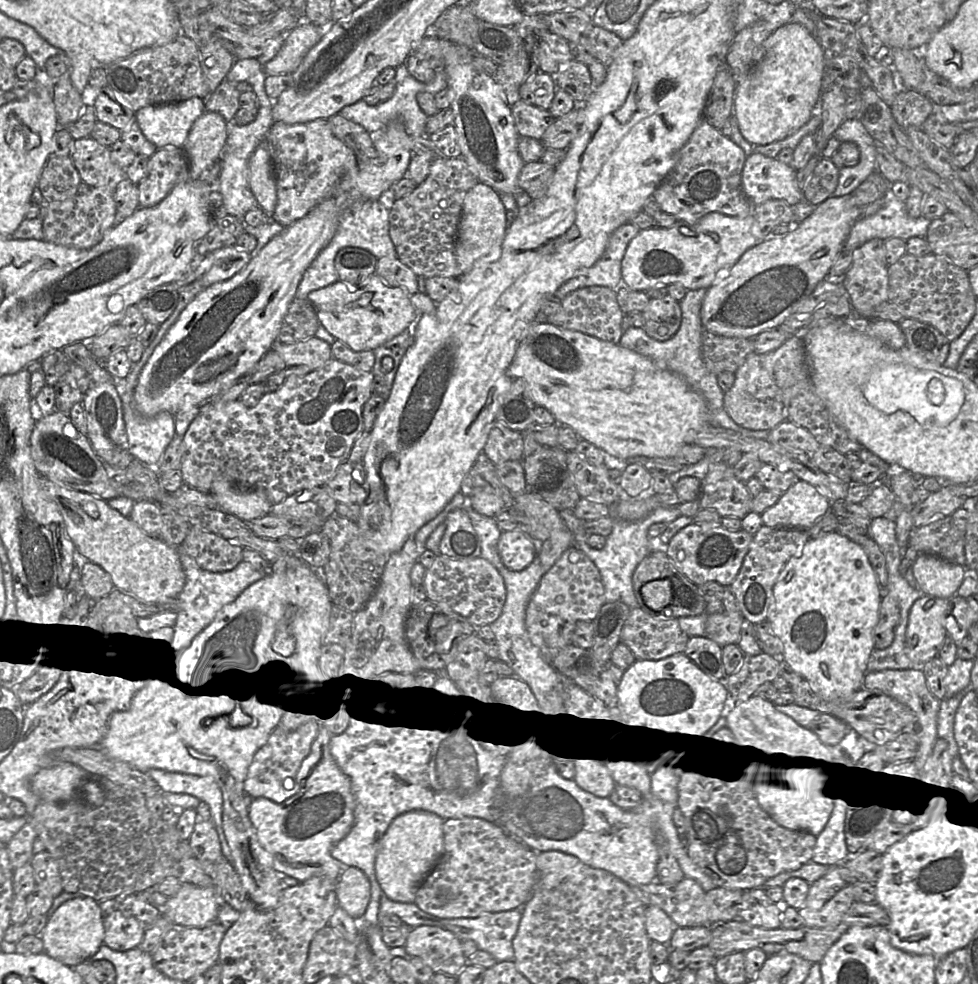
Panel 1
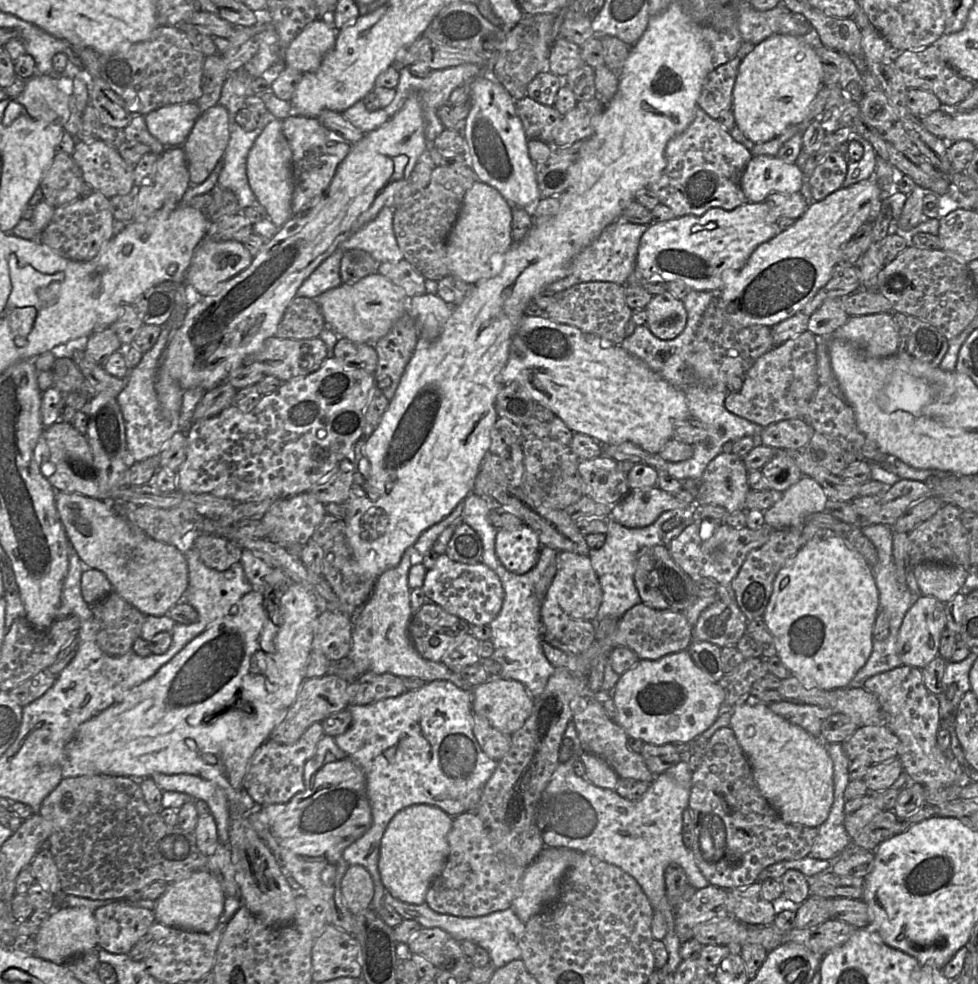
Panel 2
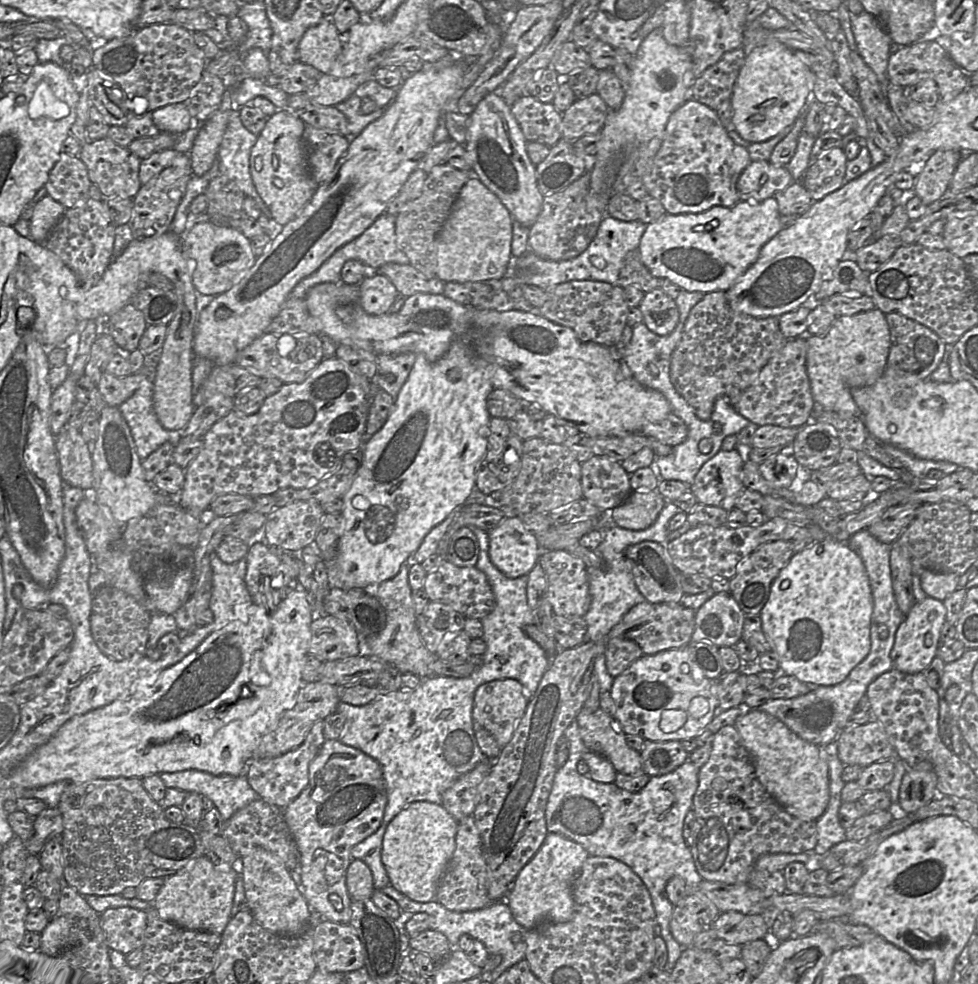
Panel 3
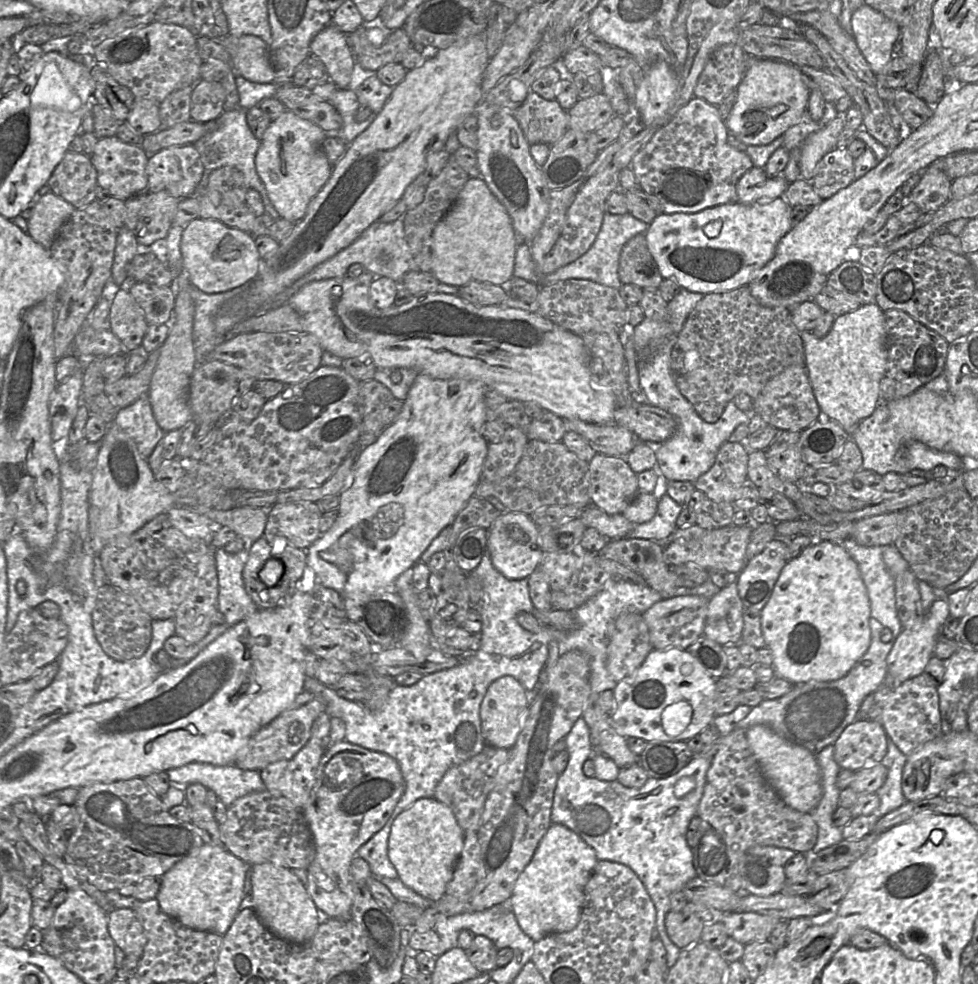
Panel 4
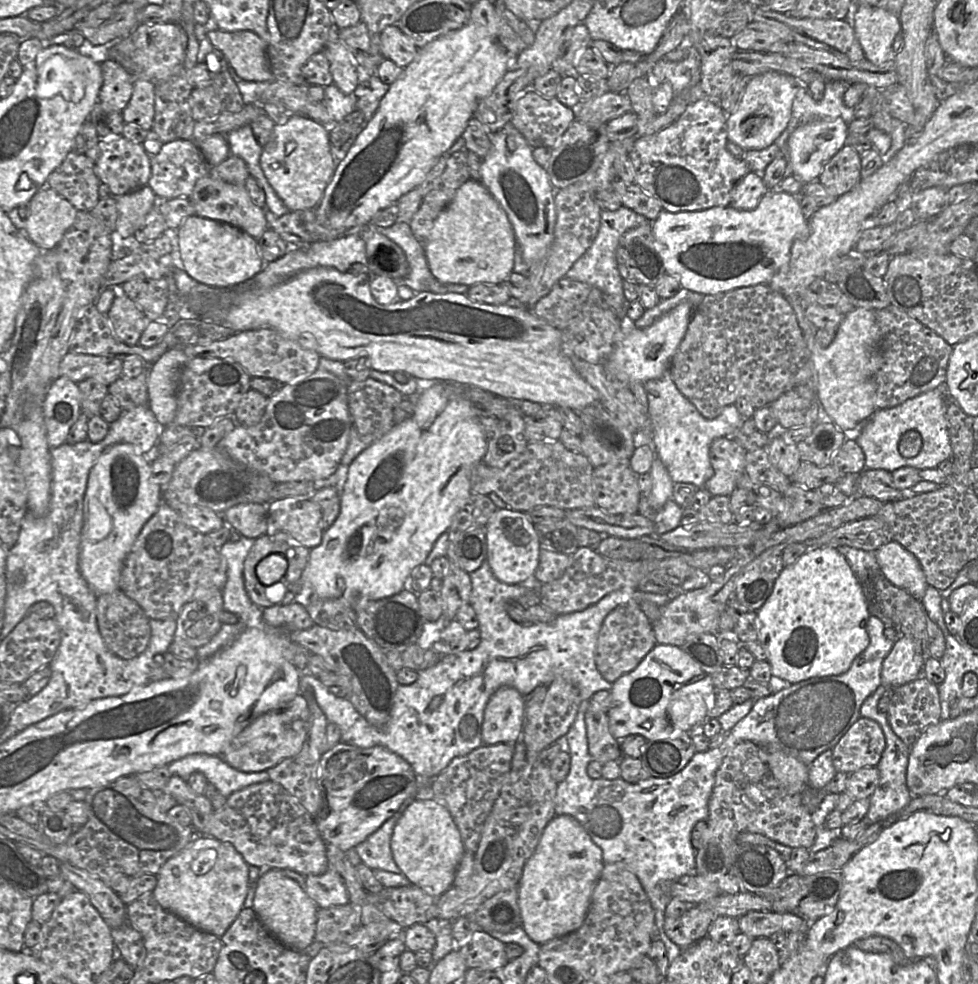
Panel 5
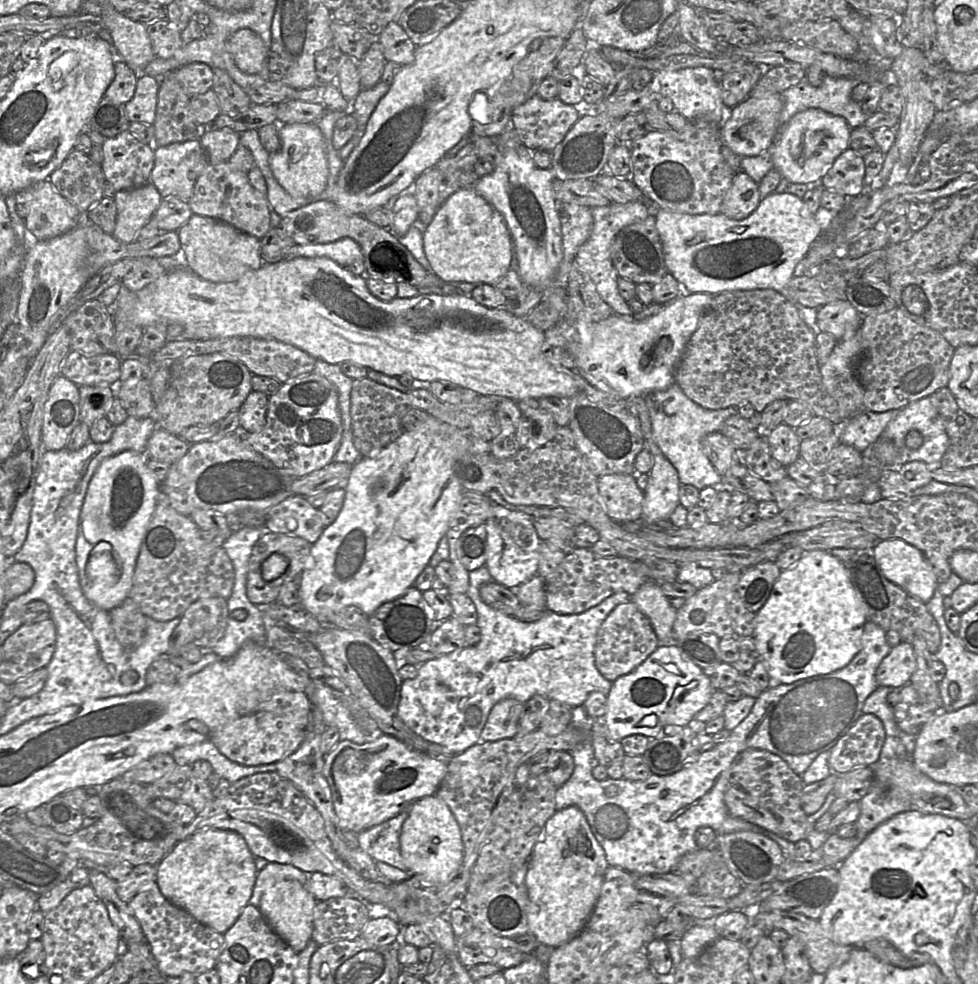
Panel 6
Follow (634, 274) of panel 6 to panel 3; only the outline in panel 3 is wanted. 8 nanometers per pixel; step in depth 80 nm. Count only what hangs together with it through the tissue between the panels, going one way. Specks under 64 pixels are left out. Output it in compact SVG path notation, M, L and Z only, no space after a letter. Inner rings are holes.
M635 249L625 257L624 265L619 274L618 285L623 288L634 285L647 293L660 289L663 285L663 279L651 274L641 261L639 249Z

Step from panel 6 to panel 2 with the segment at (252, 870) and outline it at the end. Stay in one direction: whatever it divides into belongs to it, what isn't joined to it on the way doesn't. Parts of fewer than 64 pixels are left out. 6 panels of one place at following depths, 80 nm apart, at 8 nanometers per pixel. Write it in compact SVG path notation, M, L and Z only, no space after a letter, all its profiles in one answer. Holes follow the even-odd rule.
M199 870L189 877L168 884L163 895L156 900L156 920L166 926L209 933L216 929L224 910L226 895L217 878L207 870Z

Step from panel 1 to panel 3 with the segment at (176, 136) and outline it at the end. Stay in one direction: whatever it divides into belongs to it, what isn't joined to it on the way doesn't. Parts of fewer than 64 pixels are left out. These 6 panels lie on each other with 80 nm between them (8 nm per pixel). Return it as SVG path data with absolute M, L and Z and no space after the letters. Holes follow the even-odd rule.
M184 103L169 104L152 112L152 119L160 132L179 135L193 128L196 122Z

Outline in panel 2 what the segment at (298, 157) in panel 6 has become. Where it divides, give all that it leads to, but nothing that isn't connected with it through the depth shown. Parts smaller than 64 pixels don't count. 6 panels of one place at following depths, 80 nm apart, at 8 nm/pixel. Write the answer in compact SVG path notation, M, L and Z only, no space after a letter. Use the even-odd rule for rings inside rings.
M271 118L255 140L247 158L247 177L250 188L265 208L267 218L278 228L292 218L291 202L294 190L292 151L283 134L283 120Z

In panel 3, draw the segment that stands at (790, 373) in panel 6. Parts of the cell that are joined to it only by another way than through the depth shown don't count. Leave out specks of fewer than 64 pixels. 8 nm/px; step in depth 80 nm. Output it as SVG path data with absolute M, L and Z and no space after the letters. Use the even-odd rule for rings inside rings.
M711 292L704 295L687 318L682 338L672 353L670 379L677 392L693 407L696 416L706 421L711 418L718 397L725 395L732 386L739 387L742 391L750 387L758 378L761 369L787 341L780 331L778 318L755 318L737 312L731 307L726 292Z

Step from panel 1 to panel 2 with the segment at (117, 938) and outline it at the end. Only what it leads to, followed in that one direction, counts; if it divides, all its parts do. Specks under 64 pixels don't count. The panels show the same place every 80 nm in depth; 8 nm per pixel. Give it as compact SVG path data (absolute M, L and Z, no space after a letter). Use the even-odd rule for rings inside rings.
M114 900L99 907L94 916L97 922L99 948L112 954L128 954L157 921L154 911L133 906L125 900Z

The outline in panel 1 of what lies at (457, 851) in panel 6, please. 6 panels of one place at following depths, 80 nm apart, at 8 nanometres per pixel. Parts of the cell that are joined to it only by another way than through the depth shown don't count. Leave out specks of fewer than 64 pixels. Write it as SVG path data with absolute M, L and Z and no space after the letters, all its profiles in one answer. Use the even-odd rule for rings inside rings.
M423 810L403 813L391 822L380 841L375 862L377 880L388 898L414 903L418 888L442 856L443 823L444 819L437 814Z

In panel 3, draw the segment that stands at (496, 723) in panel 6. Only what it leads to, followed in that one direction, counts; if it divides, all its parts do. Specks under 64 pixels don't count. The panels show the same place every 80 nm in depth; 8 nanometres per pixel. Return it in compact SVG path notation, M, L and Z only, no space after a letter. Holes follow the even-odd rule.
M506 678L484 683L477 688L474 695L473 721L489 731L502 750L510 742L531 696L516 679Z

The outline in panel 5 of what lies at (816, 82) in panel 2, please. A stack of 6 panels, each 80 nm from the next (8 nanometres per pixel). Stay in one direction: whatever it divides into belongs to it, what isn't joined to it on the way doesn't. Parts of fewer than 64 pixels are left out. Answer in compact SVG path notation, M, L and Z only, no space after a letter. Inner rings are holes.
M776 71L748 78L736 108L730 114L726 114L728 140L746 151L762 150L772 145L789 123L792 103L799 85L803 84L791 76Z

